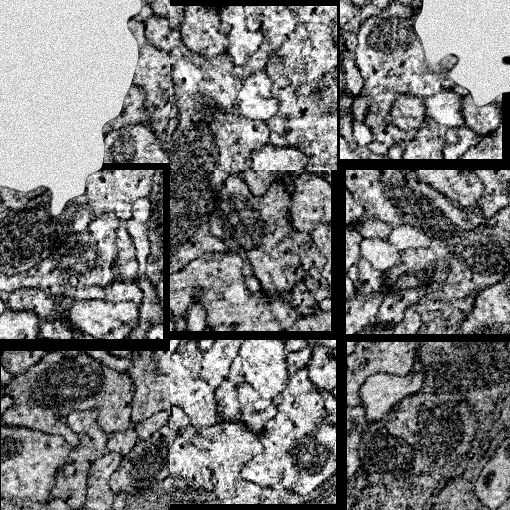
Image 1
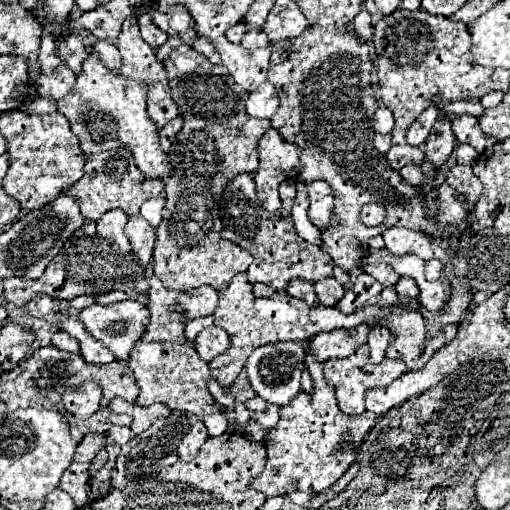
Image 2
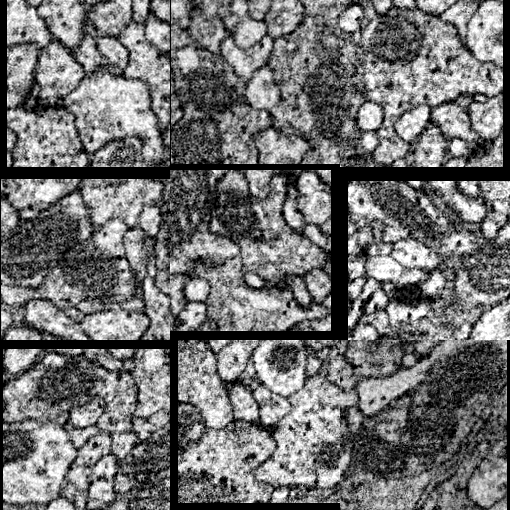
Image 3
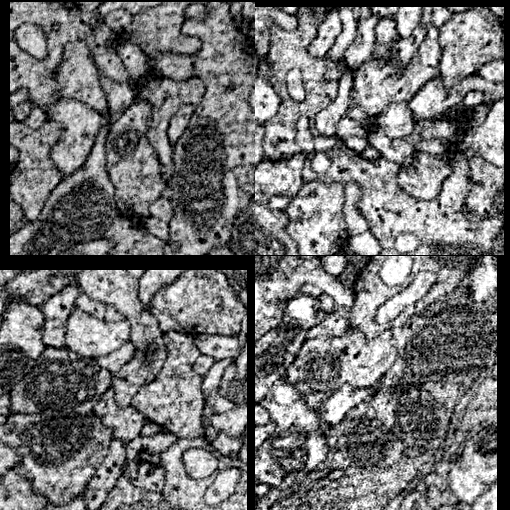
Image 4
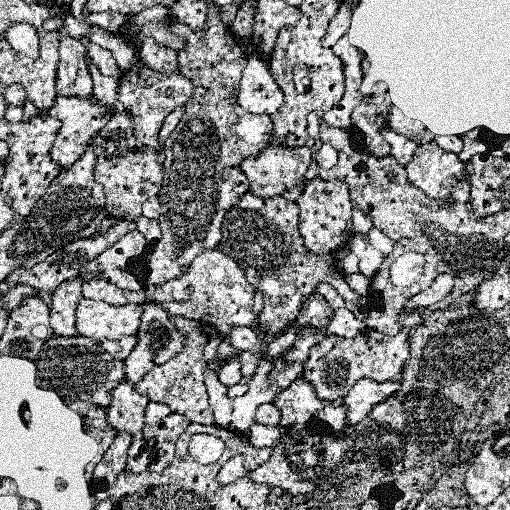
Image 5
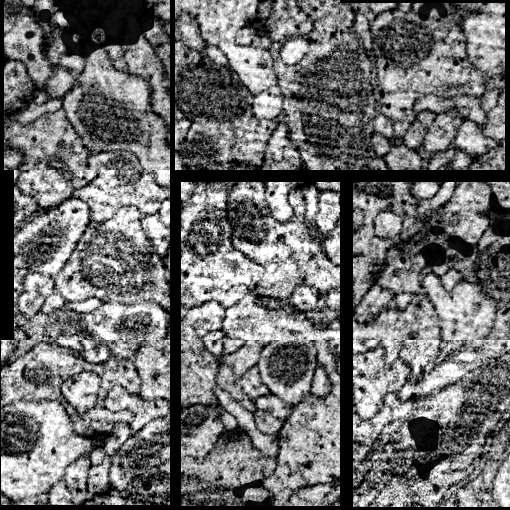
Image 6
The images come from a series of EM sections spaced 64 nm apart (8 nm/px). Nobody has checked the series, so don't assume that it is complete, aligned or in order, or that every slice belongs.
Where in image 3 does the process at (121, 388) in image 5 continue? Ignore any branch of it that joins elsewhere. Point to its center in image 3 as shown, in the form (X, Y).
(122, 443)

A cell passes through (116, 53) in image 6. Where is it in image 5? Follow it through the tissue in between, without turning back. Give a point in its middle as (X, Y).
(103, 58)

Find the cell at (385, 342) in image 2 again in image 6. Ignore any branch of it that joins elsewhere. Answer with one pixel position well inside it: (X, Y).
(392, 340)

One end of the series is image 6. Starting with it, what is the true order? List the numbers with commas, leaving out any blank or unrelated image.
6, 2, 3, 1, 5, 4

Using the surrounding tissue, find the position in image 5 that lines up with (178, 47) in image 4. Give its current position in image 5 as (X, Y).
(169, 45)

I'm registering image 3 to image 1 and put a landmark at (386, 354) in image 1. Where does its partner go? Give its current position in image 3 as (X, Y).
(376, 352)

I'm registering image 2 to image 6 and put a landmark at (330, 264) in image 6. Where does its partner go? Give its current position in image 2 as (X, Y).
(319, 252)

